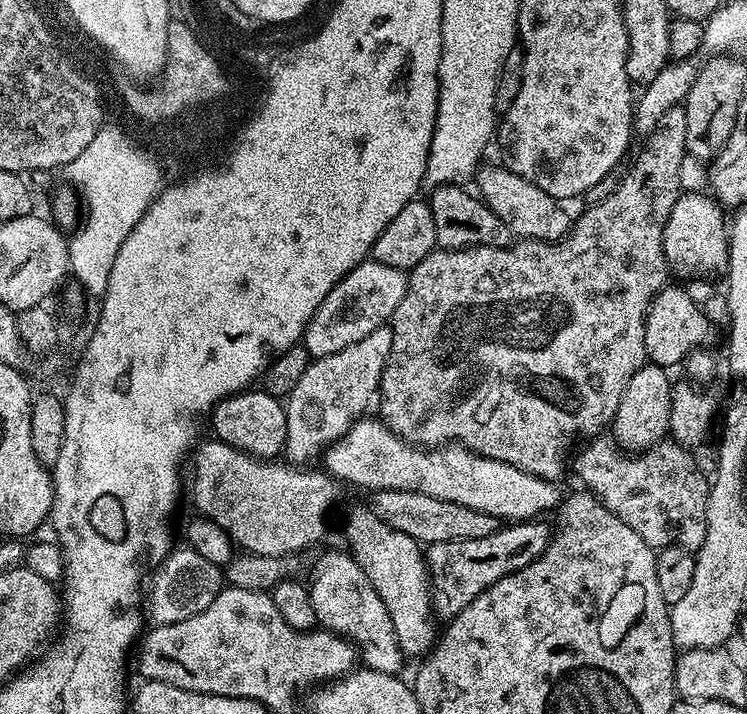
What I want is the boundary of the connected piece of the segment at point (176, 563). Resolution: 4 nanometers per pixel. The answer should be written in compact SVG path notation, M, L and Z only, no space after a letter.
M187 546L173 547L168 557L156 565L146 584L146 616L153 625L186 622L194 614L202 614L214 598L218 598L226 581L221 565L210 562Z

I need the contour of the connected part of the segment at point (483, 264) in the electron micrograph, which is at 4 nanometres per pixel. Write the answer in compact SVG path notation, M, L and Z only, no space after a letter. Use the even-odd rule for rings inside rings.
M677 106L666 110L662 118L658 118L656 128L643 141L644 149L636 156L632 169L620 180L620 185L609 196L592 204L568 229L568 235L561 240L522 240L517 239L507 248L454 248L431 252L418 266L408 272L408 289L398 302L398 310L394 310L390 321L392 341L390 354L386 358L386 366L382 370L378 405L379 419L384 421L395 434L413 446L427 449L438 448L446 444L462 444L471 452L480 456L494 458L506 462L510 466L518 466L518 470L526 470L543 480L559 481L564 467L569 467L570 456L564 451L575 436L595 438L611 425L616 417L618 402L622 402L622 394L626 394L626 386L632 375L646 362L646 318L652 299L669 283L670 269L663 253L663 228L666 226L670 212L677 199L682 195L680 188L680 171L686 161L686 114L683 107Z

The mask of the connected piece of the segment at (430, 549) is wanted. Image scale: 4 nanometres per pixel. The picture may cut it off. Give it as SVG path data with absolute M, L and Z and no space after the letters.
M512 522L501 526L486 538L451 540L427 545L426 559L432 585L432 606L437 617L457 616L478 594L482 594L498 578L522 570L534 562L546 550L550 539L550 528L540 522Z

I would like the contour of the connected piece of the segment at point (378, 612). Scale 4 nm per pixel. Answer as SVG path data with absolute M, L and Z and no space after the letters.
M344 550L326 553L316 564L316 573L313 574L312 580L310 579L308 593L310 602L314 602L317 625L321 629L337 632L344 639L351 640L358 649L358 656L363 667L373 668L391 676L403 673L406 657L404 651L398 646L398 634L394 630L394 622L390 618L382 598L378 598L374 586L370 586L370 578L366 578L366 574L362 574L362 566L358 566L358 562L354 562L352 555Z

